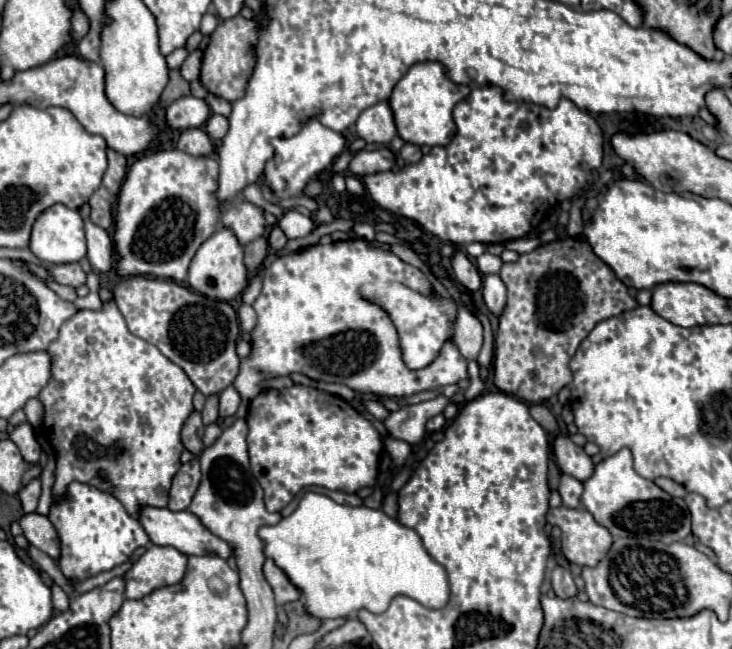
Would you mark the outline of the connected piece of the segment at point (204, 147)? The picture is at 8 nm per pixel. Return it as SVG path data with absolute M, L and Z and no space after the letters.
M203 128L183 130L179 136L179 142L177 142L177 148L191 156L211 156L215 152L213 140L207 136L207 132Z

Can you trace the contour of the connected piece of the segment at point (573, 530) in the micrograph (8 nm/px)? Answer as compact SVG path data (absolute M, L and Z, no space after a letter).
M549 508L546 520L549 524L561 528L561 552L569 562L575 562L577 566L597 566L597 562L605 558L611 548L613 540L609 530L605 530L605 526L597 526L597 520L585 508Z

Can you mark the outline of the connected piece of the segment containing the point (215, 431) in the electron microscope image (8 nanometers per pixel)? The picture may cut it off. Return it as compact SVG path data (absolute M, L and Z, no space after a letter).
M209 424L203 433L203 446L205 446L205 448L211 446L211 444L221 436L221 430L223 430L223 428L221 428L219 424Z

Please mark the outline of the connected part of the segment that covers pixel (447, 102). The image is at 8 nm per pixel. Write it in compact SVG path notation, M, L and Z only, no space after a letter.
M419 62L409 68L409 72L397 82L389 98L391 110L395 114L395 126L405 142L417 146L447 146L455 134L455 122L451 110L457 102L469 96L471 88L465 84L455 84L447 76L445 66L439 62Z

